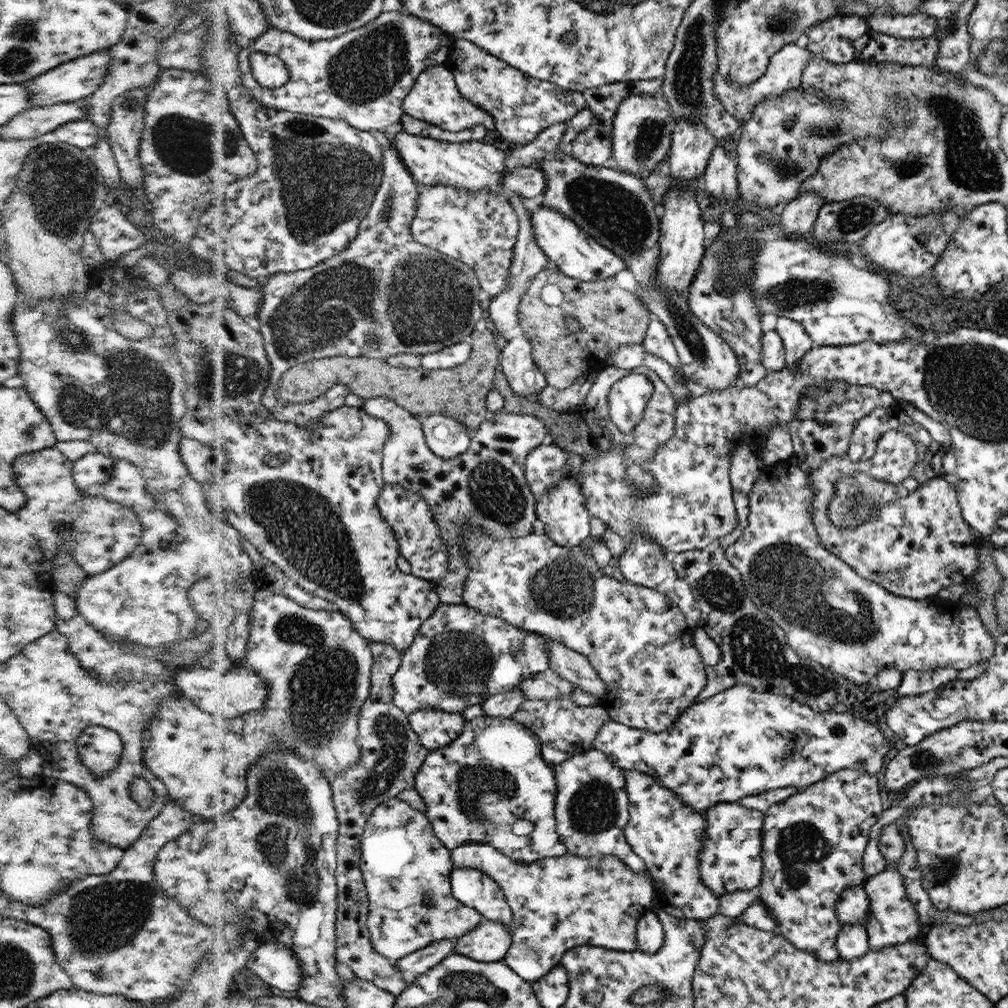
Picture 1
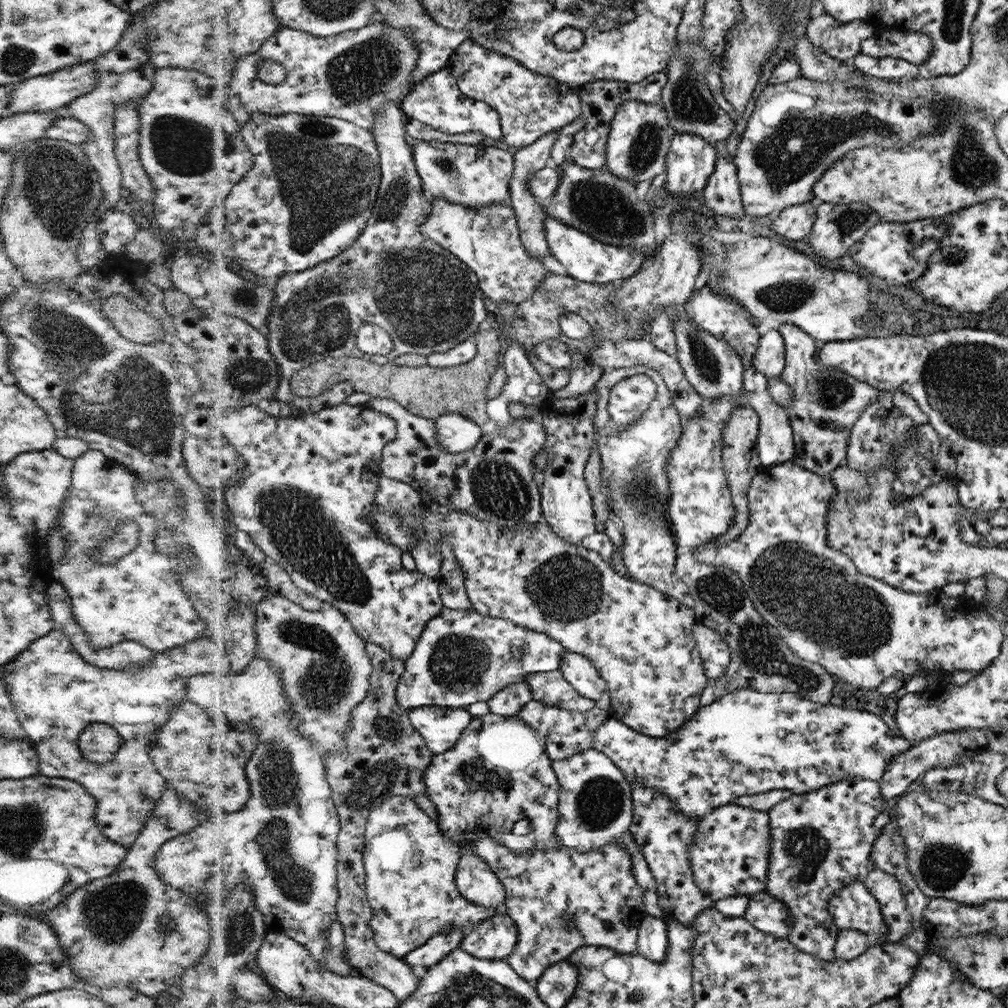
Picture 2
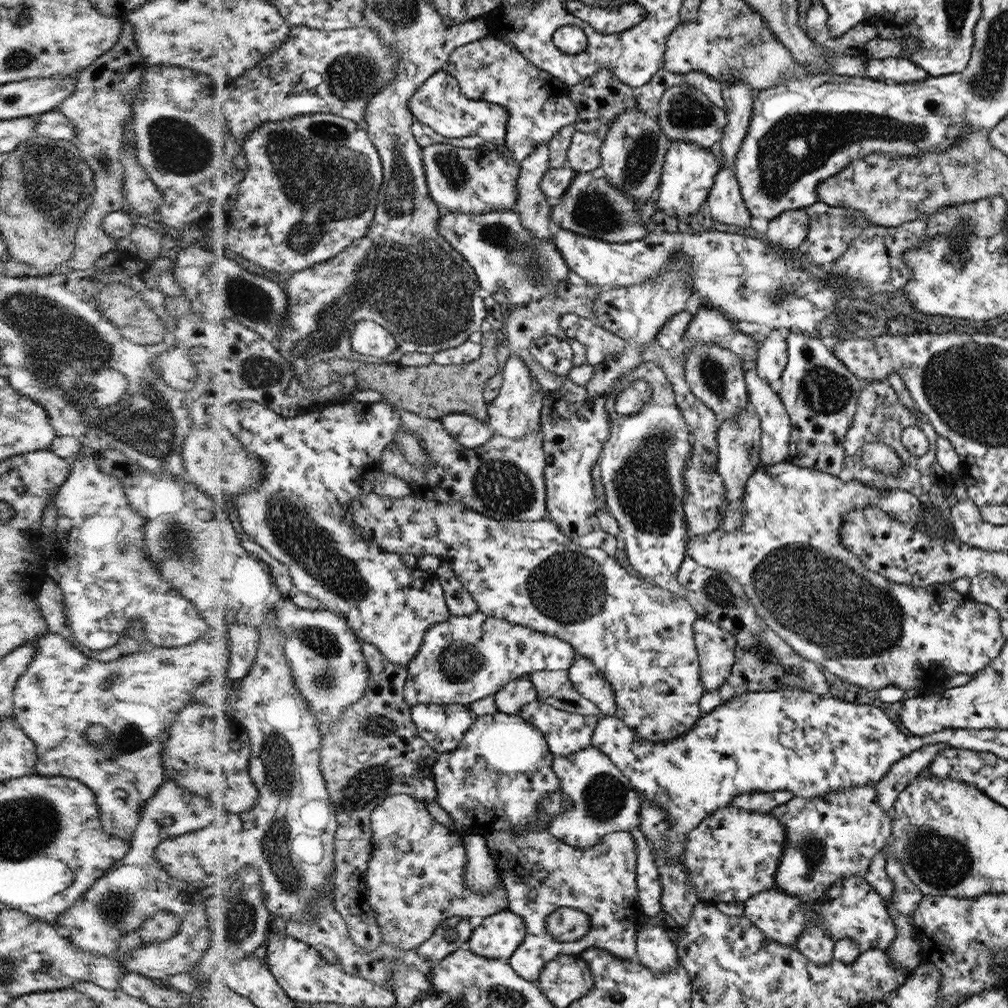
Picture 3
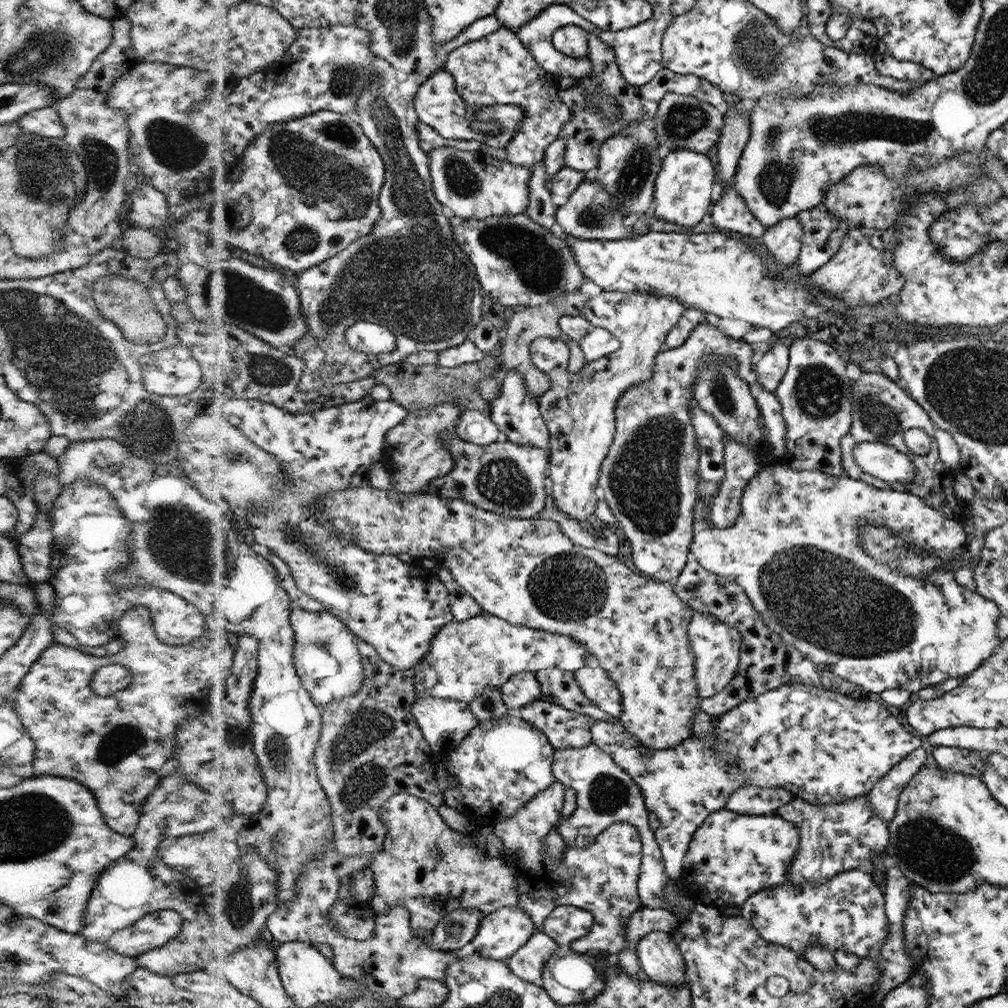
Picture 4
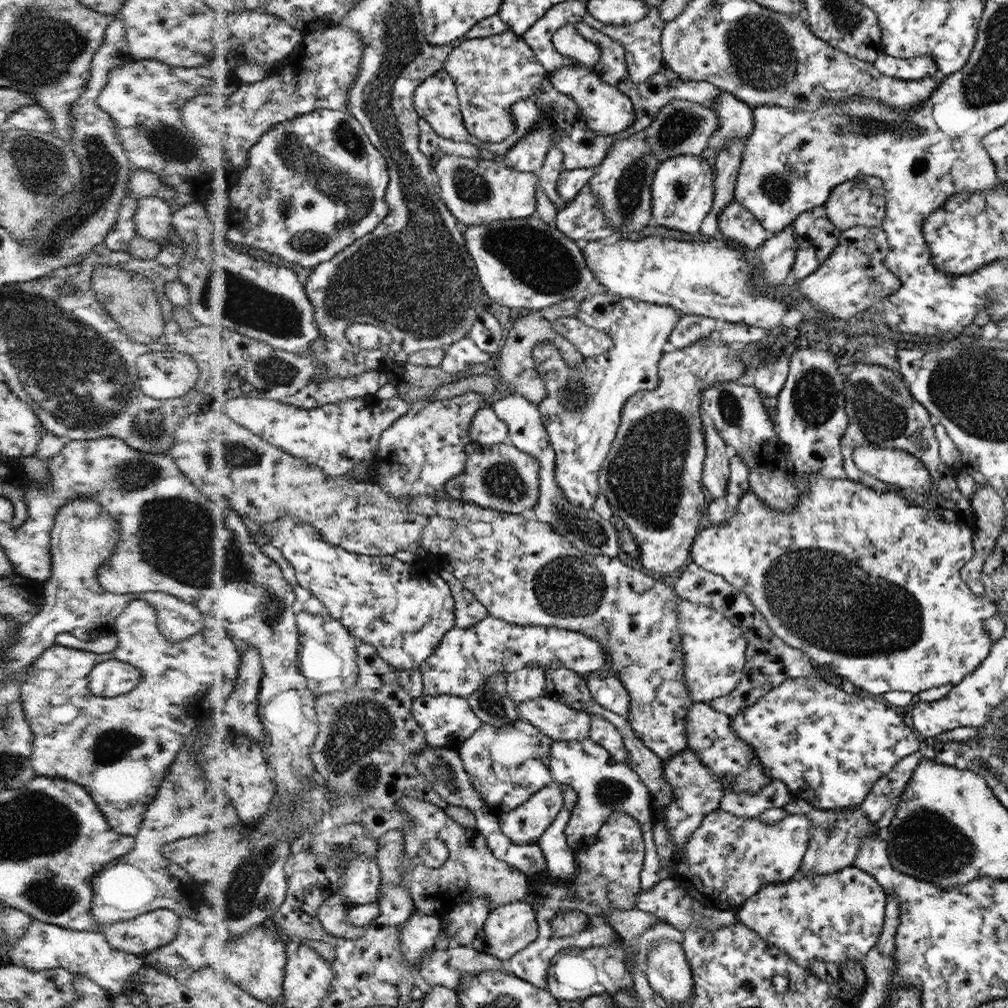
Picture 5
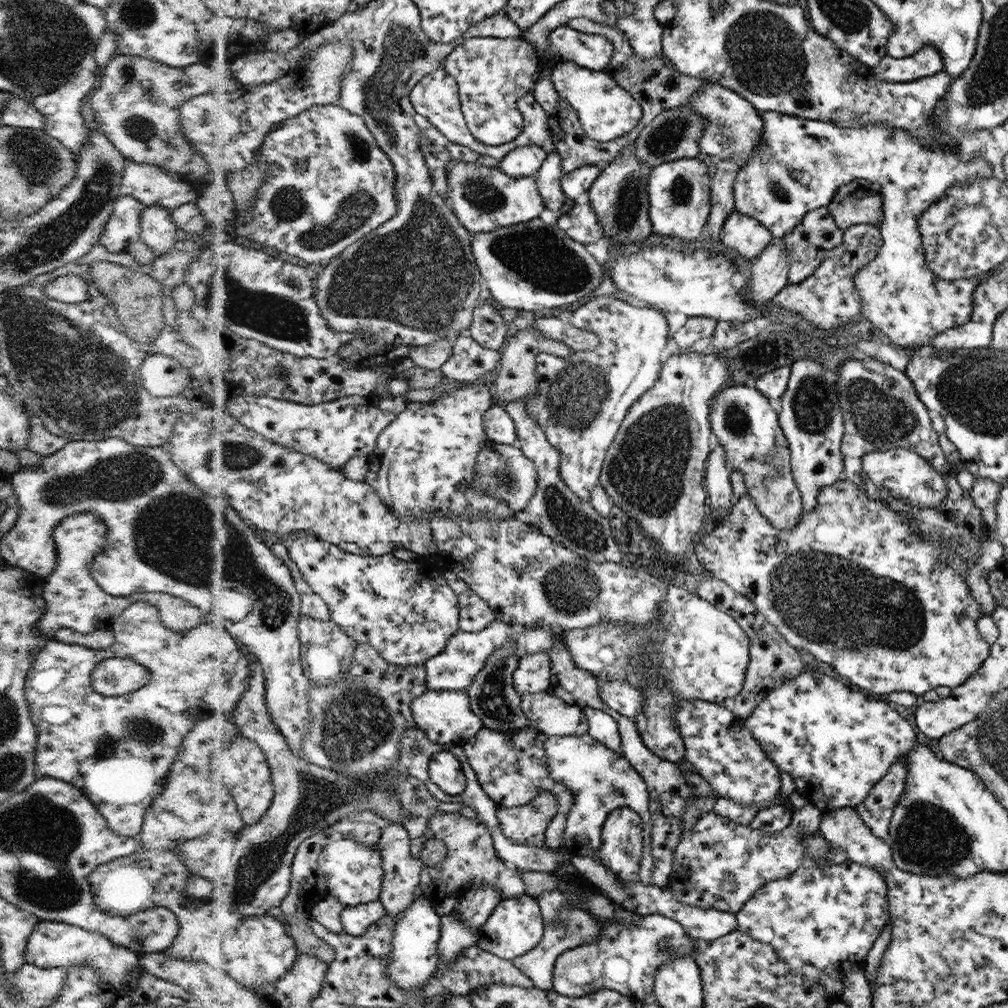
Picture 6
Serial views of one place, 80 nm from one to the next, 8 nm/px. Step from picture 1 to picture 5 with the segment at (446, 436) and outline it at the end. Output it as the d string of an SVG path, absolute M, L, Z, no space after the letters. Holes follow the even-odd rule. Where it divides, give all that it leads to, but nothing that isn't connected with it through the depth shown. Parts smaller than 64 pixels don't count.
M489 406L473 413L468 426L470 440L482 445L507 442L508 428L501 422Z

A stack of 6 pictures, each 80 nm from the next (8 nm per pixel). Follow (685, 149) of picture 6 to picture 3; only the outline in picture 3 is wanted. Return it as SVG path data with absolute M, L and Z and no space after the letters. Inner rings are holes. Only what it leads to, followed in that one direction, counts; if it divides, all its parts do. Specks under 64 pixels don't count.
M685 83L666 88L658 100L654 113L658 116L658 128L661 128L665 138L671 142L674 140L694 142L703 148L717 143L727 125L725 111L712 103L699 89Z

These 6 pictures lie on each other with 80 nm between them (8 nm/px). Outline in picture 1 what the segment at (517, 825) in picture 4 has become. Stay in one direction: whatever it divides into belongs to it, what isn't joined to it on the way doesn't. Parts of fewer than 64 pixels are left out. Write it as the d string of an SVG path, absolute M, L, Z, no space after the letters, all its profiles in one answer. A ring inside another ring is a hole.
M464 843L452 850L452 859L456 869L478 870L502 890L512 914L509 928L512 943L503 962L529 984L548 975L549 971L559 966L561 956L577 946L588 945L620 952L636 951L636 923L649 910L653 896L649 869L633 872L623 860L610 854L585 858L569 852L525 864L511 860L486 843Z

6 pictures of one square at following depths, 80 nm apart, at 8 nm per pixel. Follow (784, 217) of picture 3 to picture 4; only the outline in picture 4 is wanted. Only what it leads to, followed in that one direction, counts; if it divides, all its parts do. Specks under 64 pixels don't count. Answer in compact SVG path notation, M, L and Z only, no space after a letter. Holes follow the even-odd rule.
M791 217L781 219L773 227L766 227L760 236L761 244L764 243L765 250L769 252L769 260L773 264L772 269L779 273L784 266L791 264L798 257L803 229L799 219Z

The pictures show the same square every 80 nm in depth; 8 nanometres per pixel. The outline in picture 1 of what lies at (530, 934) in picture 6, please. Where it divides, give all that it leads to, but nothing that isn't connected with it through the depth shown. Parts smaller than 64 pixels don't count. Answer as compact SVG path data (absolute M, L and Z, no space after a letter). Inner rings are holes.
M484 920L455 942L455 953L483 963L503 961L512 943L510 929L500 922Z

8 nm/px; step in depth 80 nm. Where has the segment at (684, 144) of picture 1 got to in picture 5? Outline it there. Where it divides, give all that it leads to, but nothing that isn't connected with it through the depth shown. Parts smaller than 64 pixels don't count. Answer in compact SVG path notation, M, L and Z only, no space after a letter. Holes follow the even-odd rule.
M680 154L661 161L654 172L651 186L651 214L655 224L685 234L695 234L703 216L711 208L711 196L715 194L711 192L711 180L714 180L713 172L700 155Z

